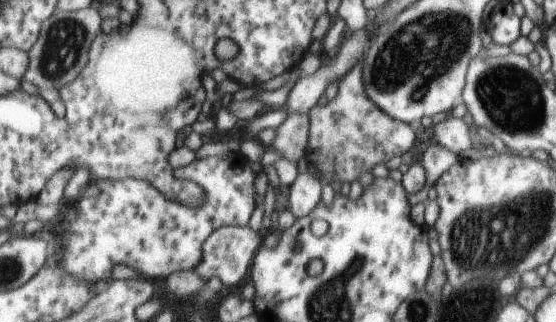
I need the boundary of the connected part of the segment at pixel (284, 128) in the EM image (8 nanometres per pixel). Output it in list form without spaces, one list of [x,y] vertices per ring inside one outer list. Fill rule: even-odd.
[[[292,113],[275,129],[275,133],[271,148],[290,161],[306,158],[311,133],[309,113]]]

